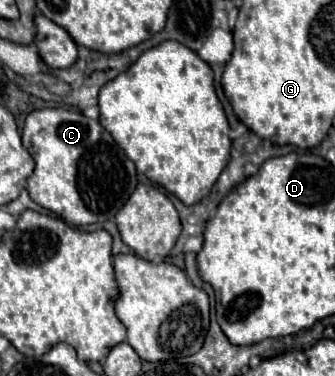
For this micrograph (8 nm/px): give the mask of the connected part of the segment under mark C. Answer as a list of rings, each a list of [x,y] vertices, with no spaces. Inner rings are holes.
[[[32,111],[22,129],[22,145],[36,161],[36,169],[28,177],[32,201],[56,213],[68,225],[80,227],[114,219],[138,185],[134,163],[98,121],[84,117],[80,111]]]

